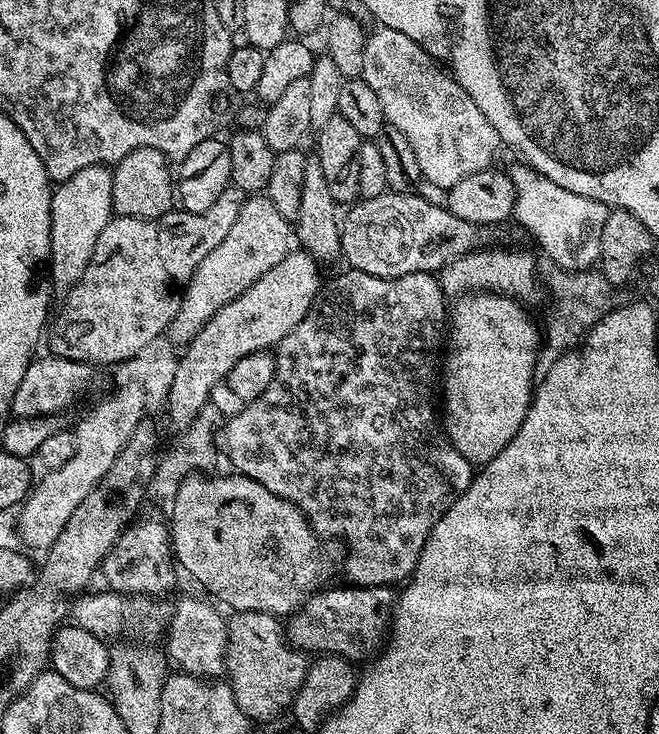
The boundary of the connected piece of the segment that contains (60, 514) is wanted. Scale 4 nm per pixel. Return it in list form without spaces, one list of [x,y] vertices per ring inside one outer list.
[[[130,384],[120,386],[113,396],[100,400],[92,410],[74,425],[76,445],[74,454],[66,466],[45,471],[44,477],[35,481],[34,487],[18,508],[18,529],[20,543],[25,549],[40,548],[47,550],[62,534],[62,526],[70,522],[70,514],[78,510],[82,498],[98,486],[98,482],[114,466],[114,458],[122,454],[126,442],[130,442],[130,434],[138,430],[138,426],[146,419],[144,396],[137,387]]]

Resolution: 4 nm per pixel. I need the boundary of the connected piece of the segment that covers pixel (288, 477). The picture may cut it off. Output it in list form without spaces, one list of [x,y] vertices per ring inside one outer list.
[[[344,270],[341,276],[336,276],[332,281],[327,281],[326,287],[321,291],[320,295],[312,302],[312,308],[306,314],[306,318],[302,318],[302,322],[298,322],[298,326],[294,326],[294,330],[290,330],[290,334],[286,334],[286,338],[282,338],[282,342],[276,345],[274,355],[276,357],[276,373],[270,381],[270,386],[266,386],[266,390],[262,390],[262,394],[258,394],[258,398],[247,401],[243,405],[241,412],[236,412],[227,417],[223,423],[223,427],[218,432],[218,448],[222,453],[223,459],[228,459],[233,464],[235,471],[241,476],[248,476],[252,480],[262,482],[262,486],[266,486],[266,490],[270,490],[270,494],[278,494],[278,498],[286,498],[291,504],[296,504],[304,512],[304,517],[308,520],[309,526],[316,531],[316,535],[321,538],[329,536],[332,540],[344,540],[344,544],[348,547],[348,557],[344,560],[344,572],[348,575],[347,583],[357,588],[369,588],[370,586],[389,586],[399,585],[401,582],[407,581],[412,575],[412,571],[418,566],[422,550],[426,546],[426,538],[430,538],[430,530],[434,530],[434,526],[438,522],[438,518],[442,514],[446,514],[446,510],[459,496],[464,493],[470,486],[474,475],[474,465],[467,461],[455,449],[455,446],[448,440],[448,435],[442,427],[441,421],[438,419],[438,408],[432,405],[432,383],[438,380],[438,357],[442,352],[442,337],[446,332],[446,297],[444,289],[440,286],[440,281],[431,272],[419,272],[418,274],[402,274],[398,278],[378,278],[374,274],[366,274],[365,272],[354,272]]]

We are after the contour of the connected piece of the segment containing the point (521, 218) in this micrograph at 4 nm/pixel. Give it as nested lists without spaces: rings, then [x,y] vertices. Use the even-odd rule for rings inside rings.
[[[523,162],[509,167],[507,174],[514,182],[516,195],[511,219],[517,220],[536,238],[537,246],[548,255],[547,259],[566,270],[593,267],[600,259],[602,229],[610,211],[608,205],[594,198],[582,198],[582,194],[574,194],[574,190],[558,186],[558,182],[550,182],[550,178]]]

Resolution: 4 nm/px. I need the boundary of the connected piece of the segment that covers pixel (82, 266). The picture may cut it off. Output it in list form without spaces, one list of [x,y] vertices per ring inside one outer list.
[[[102,164],[86,166],[86,170],[78,170],[78,174],[55,185],[50,206],[50,256],[46,272],[57,293],[67,294],[92,265],[98,237],[114,219],[113,194],[112,168]]]

